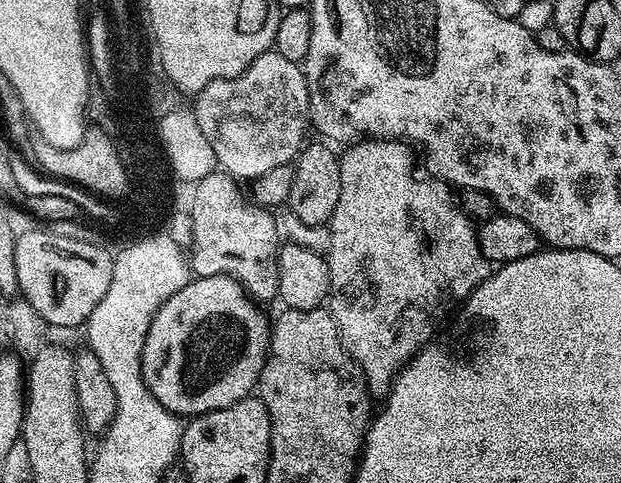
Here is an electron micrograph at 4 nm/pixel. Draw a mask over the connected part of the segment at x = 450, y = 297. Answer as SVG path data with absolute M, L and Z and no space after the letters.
M371 137L345 146L340 155L342 193L338 193L338 205L334 209L330 222L327 224L328 246L326 248L326 258L328 261L328 272L330 273L330 285L328 286L330 310L346 353L360 366L360 372L363 373L364 380L368 383L368 394L376 401L383 400L387 396L388 392L392 390L392 383L396 376L399 375L400 370L423 347L428 346L429 343L437 338L438 332L441 330L441 328L439 329L440 322L448 314L451 316L463 304L464 300L471 295L472 290L478 285L482 285L482 281L486 281L490 274L490 264L480 248L478 231L474 223L472 227L471 221L462 212L456 211L456 203L452 200L451 193L453 194L453 192L450 190L449 184L442 179L422 173L421 168L418 166L417 156L415 159L411 150L413 151L413 148L404 141L373 139Z

